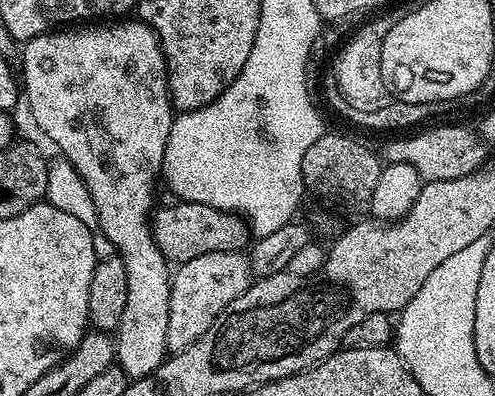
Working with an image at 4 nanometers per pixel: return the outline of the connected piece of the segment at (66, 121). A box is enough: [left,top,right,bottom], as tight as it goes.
[20,20,176,380]

